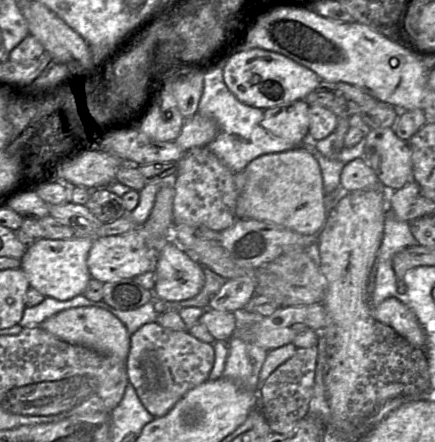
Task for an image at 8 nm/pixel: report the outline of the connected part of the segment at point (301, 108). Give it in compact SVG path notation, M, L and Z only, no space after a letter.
M297 100L288 105L263 110L262 126L271 134L293 144L308 139L310 126L309 105Z

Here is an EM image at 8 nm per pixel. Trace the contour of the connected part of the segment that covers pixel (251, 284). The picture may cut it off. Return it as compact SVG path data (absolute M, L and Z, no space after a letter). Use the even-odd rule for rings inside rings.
M248 276L227 279L208 308L228 312L243 309L255 294L255 288L256 280Z

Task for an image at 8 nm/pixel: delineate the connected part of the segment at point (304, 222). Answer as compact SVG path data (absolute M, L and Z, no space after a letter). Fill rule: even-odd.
M309 148L269 153L252 160L244 169L246 183L235 206L235 216L283 226L303 235L317 235L327 217L324 188L319 164Z

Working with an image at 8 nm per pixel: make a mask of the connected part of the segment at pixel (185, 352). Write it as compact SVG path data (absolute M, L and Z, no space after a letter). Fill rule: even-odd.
M157 322L147 323L130 335L130 349L126 359L128 381L154 417L164 416L189 390L209 380L214 359L214 347L192 336L187 330L176 331L164 328Z

